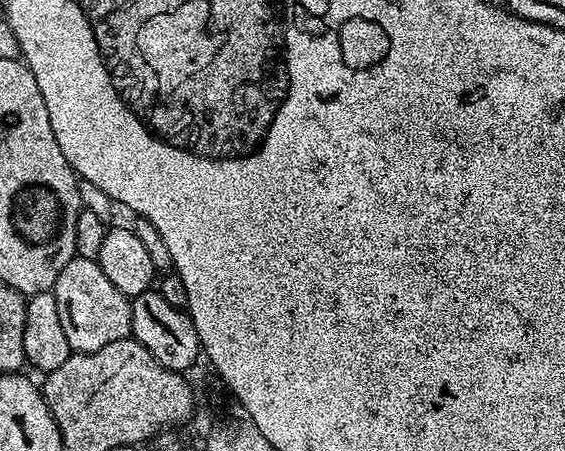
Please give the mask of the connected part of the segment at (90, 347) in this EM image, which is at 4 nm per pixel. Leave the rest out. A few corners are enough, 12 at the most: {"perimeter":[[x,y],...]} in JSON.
{"perimeter":[[72,258],[51,292],[70,351],[132,335],[133,303],[94,259]]}

